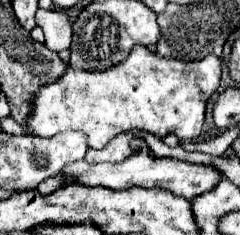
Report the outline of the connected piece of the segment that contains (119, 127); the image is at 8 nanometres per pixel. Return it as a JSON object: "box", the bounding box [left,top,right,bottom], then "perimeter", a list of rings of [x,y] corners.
{"box":[23,46,221,148],"perimeter":[[[135,46],[129,56],[107,70],[81,70],[69,66],[67,72],[43,86],[33,96],[33,108],[27,114],[27,122],[23,128],[33,136],[55,136],[57,132],[65,130],[79,130],[87,136],[91,148],[103,148],[111,138],[123,132],[145,130],[157,138],[167,134],[175,134],[179,140],[195,140],[199,138],[205,122],[205,102],[217,90],[221,80],[221,58],[209,54],[201,62],[177,62],[169,58],[159,58],[157,54],[149,52],[145,46]]]}

